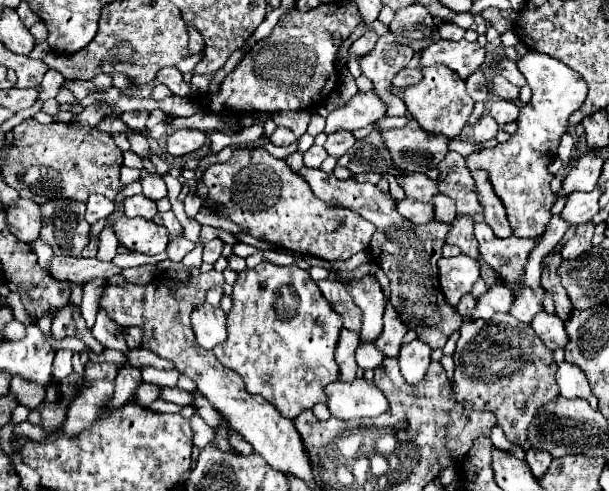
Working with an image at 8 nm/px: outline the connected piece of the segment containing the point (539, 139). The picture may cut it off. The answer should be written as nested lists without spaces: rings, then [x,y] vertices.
[[[529,50],[517,62],[517,66],[533,92],[531,100],[521,108],[517,132],[505,144],[473,152],[465,160],[469,170],[483,168],[489,172],[491,184],[503,206],[507,208],[507,218],[513,234],[537,240],[547,228],[547,222],[551,218],[549,210],[555,202],[555,194],[549,188],[553,174],[547,170],[547,166],[557,156],[559,138],[567,132],[569,116],[585,102],[587,82],[581,78],[581,74],[577,74],[557,58],[549,58],[533,50]]]

